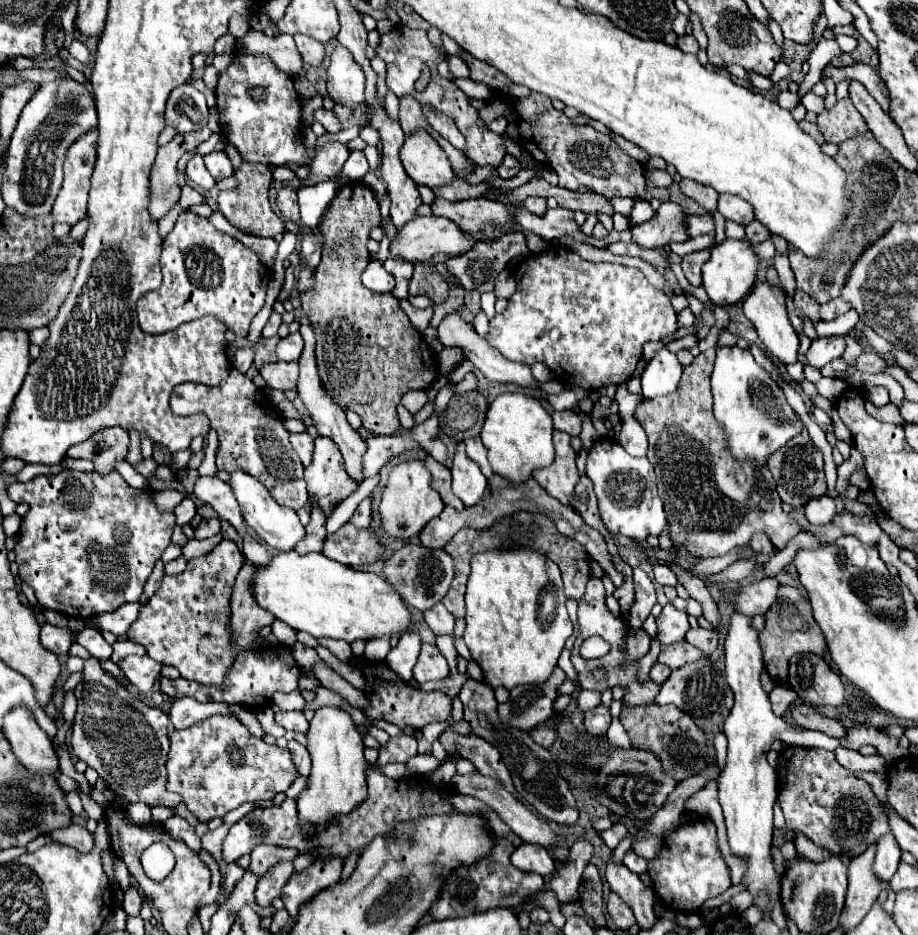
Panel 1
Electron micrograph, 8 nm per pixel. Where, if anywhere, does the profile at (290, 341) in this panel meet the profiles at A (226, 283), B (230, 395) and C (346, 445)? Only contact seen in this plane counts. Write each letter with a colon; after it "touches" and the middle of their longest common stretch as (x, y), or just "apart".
A: apart
B: apart
C: touches (302, 345)

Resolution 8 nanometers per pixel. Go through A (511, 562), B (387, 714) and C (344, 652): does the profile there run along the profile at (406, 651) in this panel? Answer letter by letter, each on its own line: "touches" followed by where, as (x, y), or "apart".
A: apart
B: touches (395, 672)
C: apart

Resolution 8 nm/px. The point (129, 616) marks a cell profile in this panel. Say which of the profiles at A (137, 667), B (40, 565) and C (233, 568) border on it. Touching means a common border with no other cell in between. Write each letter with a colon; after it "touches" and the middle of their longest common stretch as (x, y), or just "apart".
A: apart
B: touches (112, 610)
C: touches (135, 620)

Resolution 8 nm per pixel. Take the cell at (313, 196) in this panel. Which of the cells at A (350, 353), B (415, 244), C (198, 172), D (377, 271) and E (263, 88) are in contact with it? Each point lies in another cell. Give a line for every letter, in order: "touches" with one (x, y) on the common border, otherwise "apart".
A: touches (327, 208)
B: apart
C: apart
D: apart
E: apart

